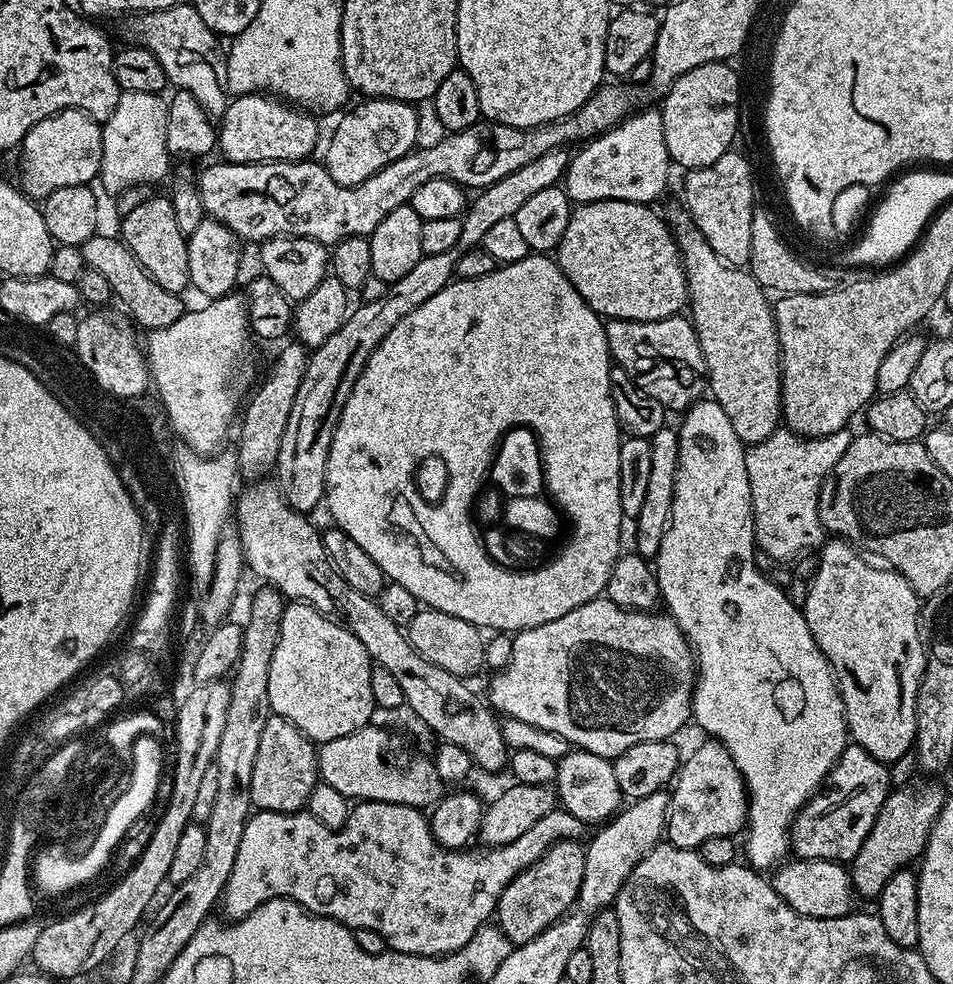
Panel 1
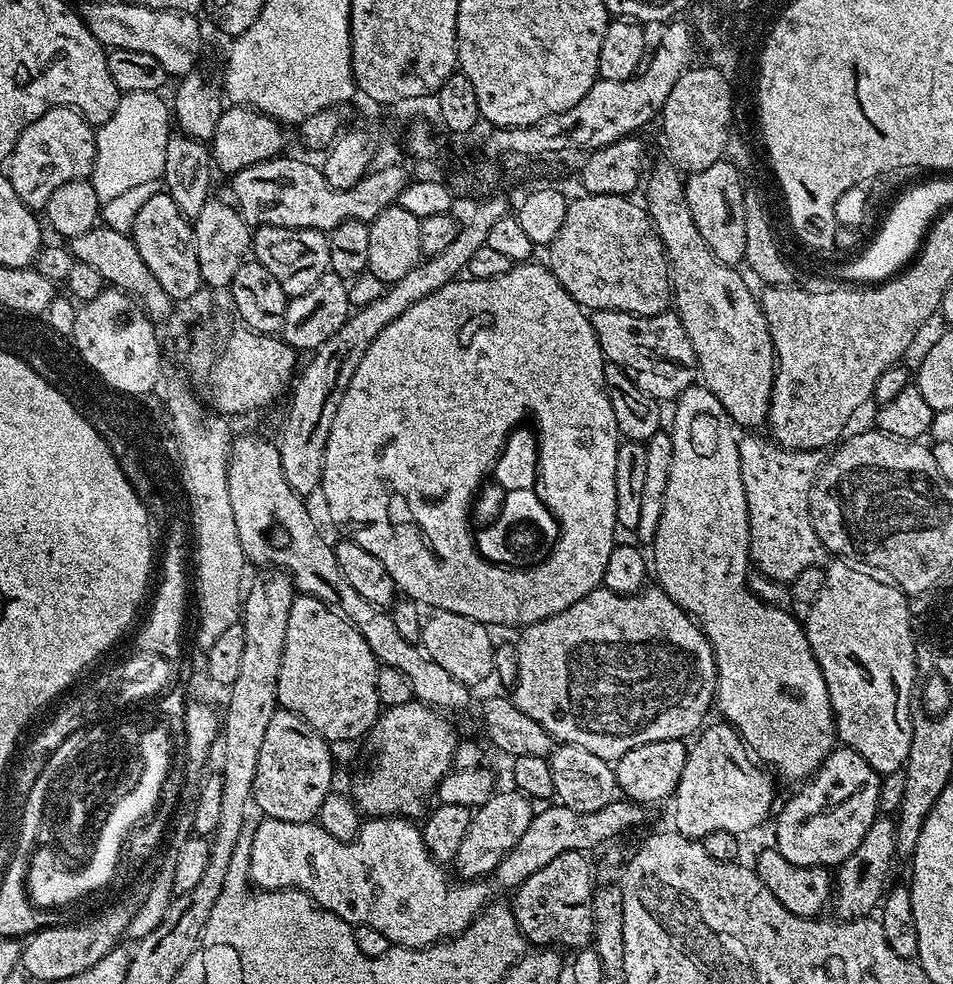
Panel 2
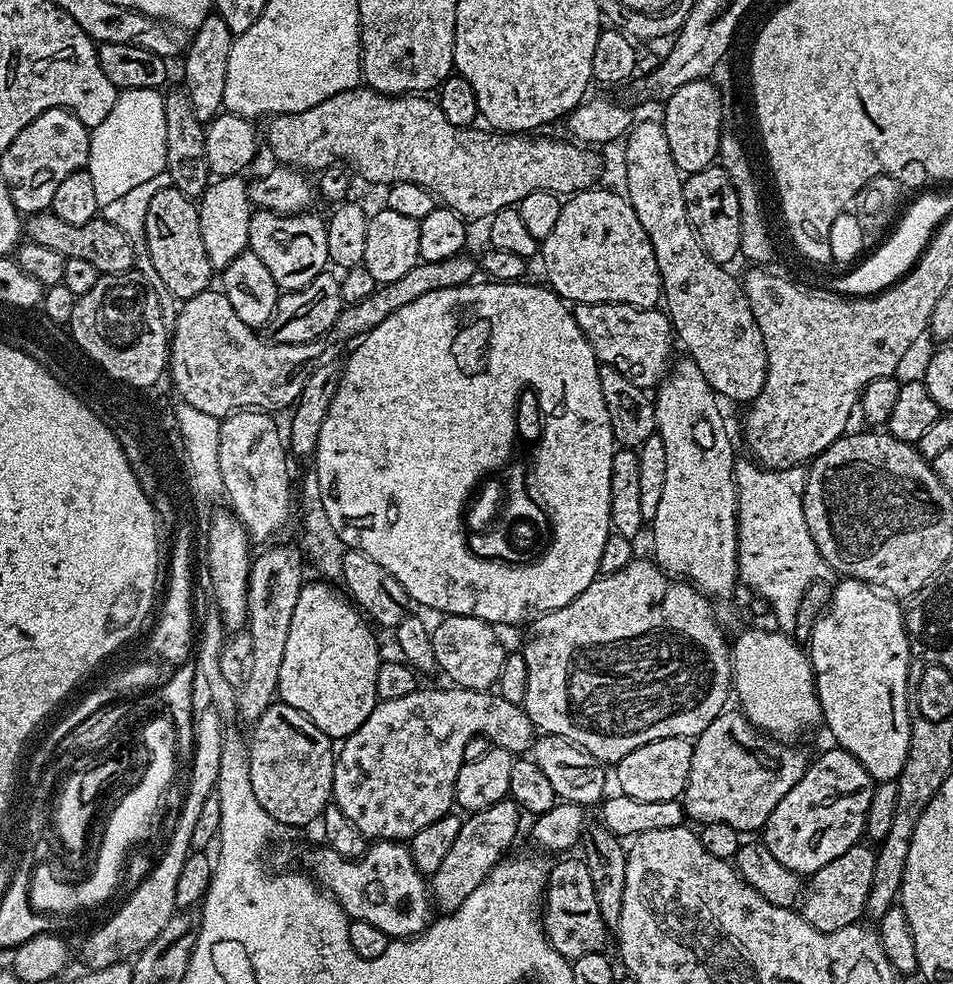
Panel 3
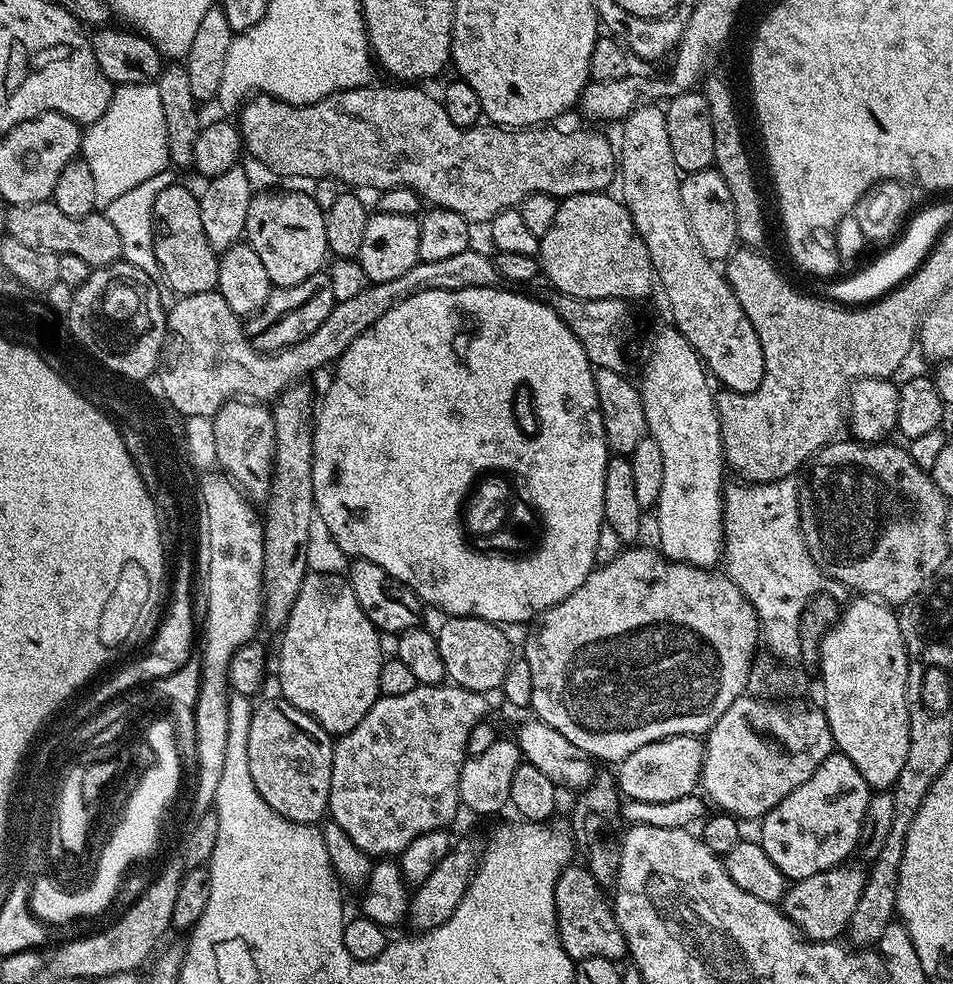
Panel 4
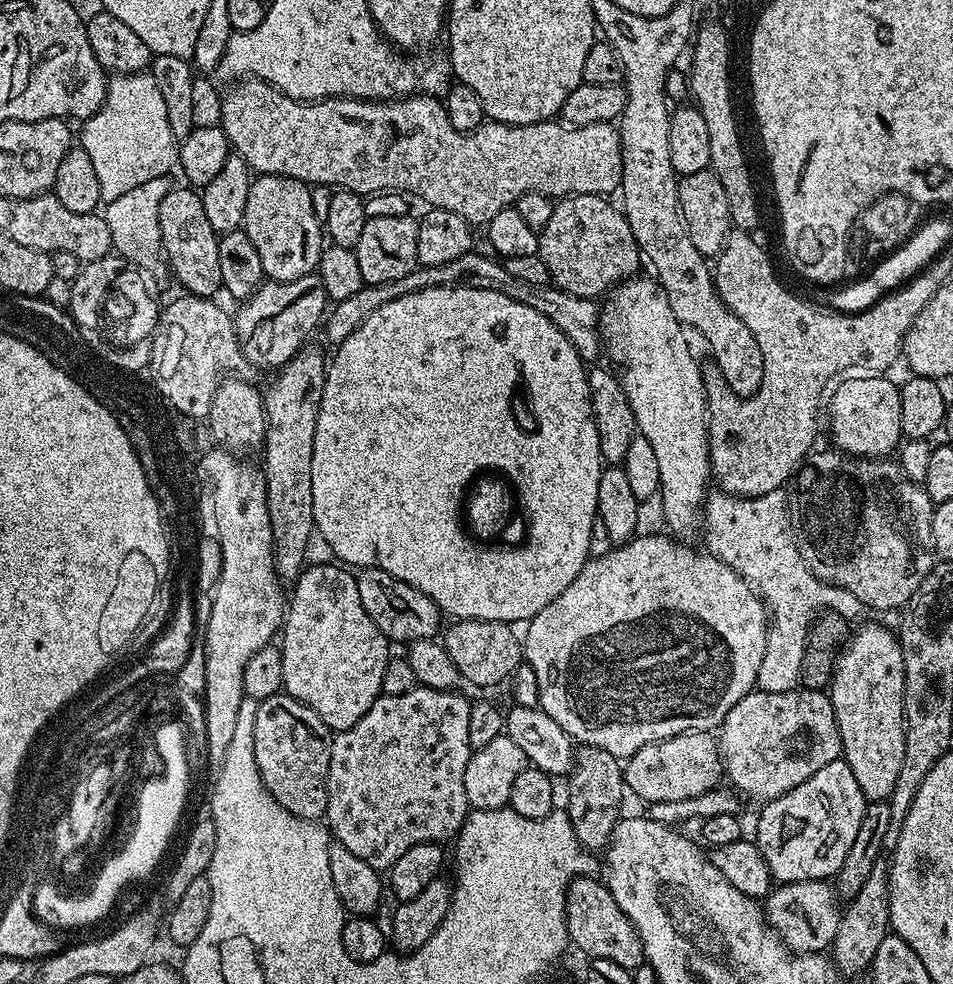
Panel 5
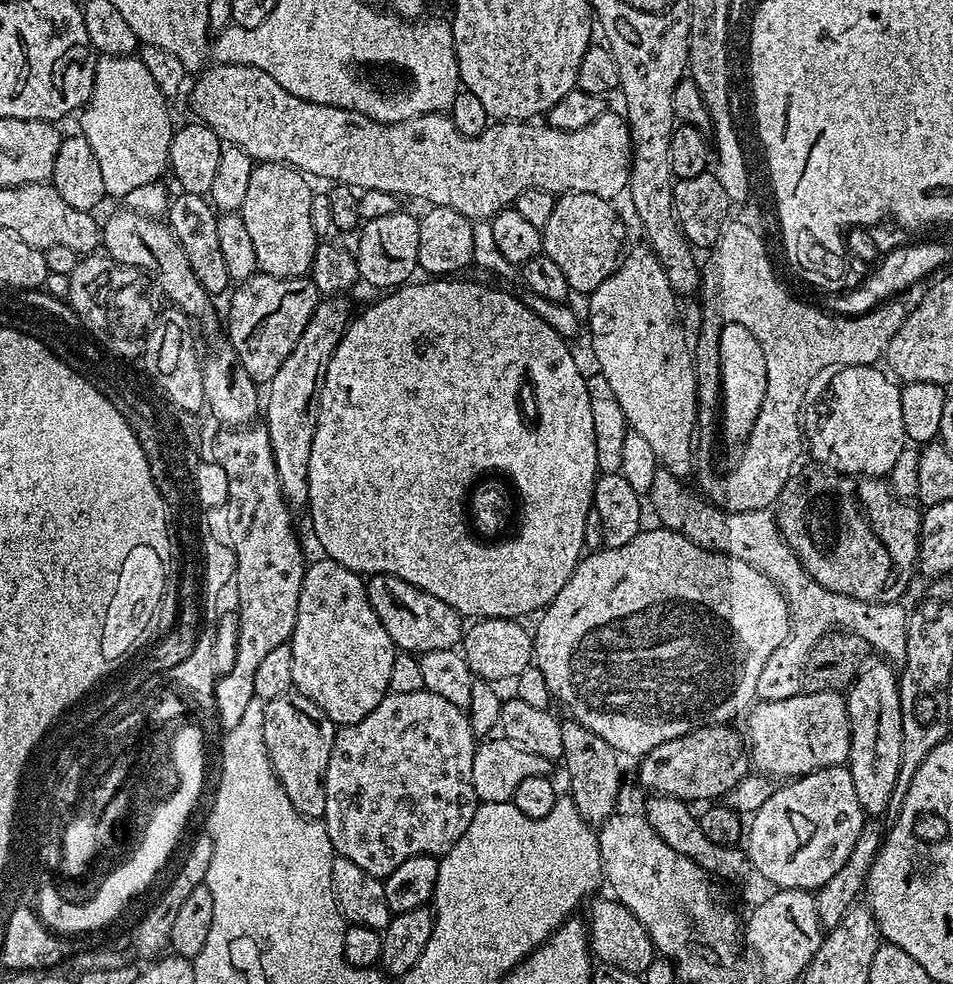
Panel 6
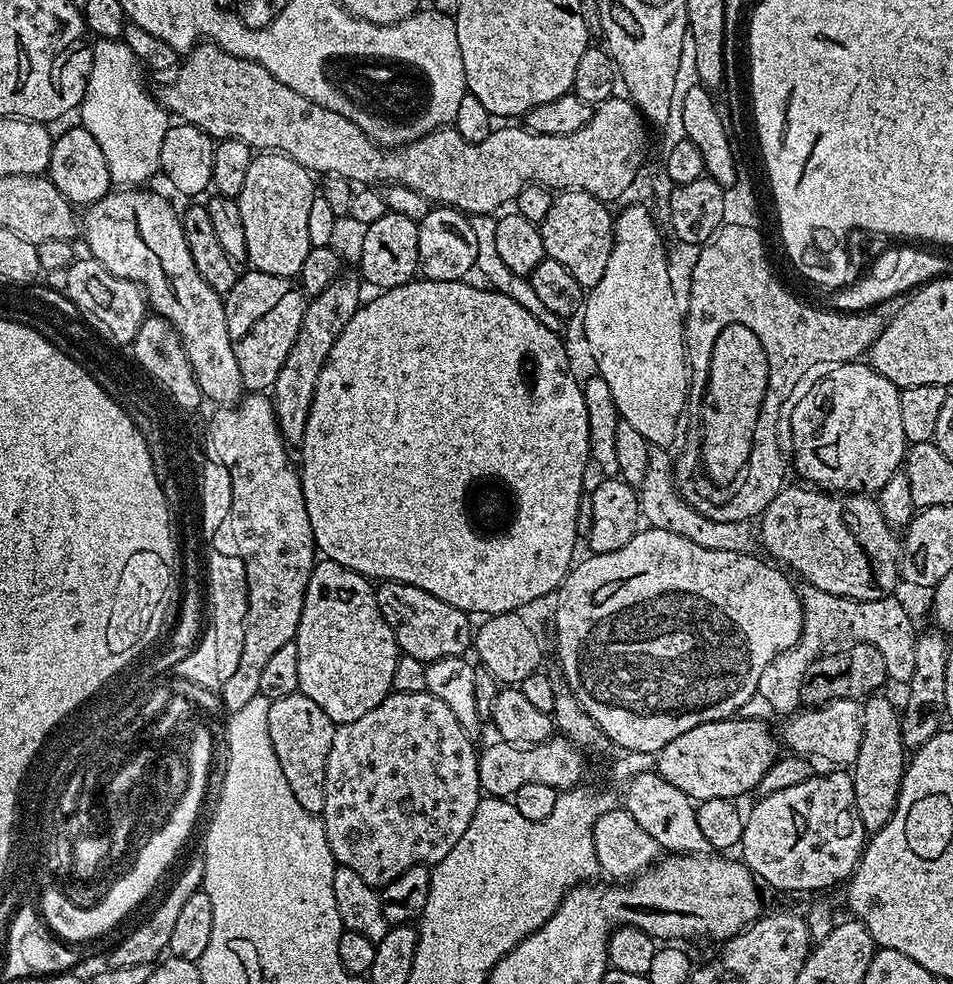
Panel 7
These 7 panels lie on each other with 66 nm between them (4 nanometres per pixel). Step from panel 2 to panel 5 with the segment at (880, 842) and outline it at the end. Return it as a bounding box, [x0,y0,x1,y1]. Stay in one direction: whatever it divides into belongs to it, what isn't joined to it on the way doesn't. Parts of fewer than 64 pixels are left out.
[762,880,842,954]

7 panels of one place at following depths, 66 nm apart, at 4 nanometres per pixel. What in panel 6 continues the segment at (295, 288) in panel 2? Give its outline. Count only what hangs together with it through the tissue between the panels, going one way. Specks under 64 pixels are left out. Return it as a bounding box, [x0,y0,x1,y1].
[239,163,318,280]

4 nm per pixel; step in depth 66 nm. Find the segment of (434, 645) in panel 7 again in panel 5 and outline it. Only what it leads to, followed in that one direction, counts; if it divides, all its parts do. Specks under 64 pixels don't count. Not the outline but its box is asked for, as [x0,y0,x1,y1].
[356,568,441,641]

